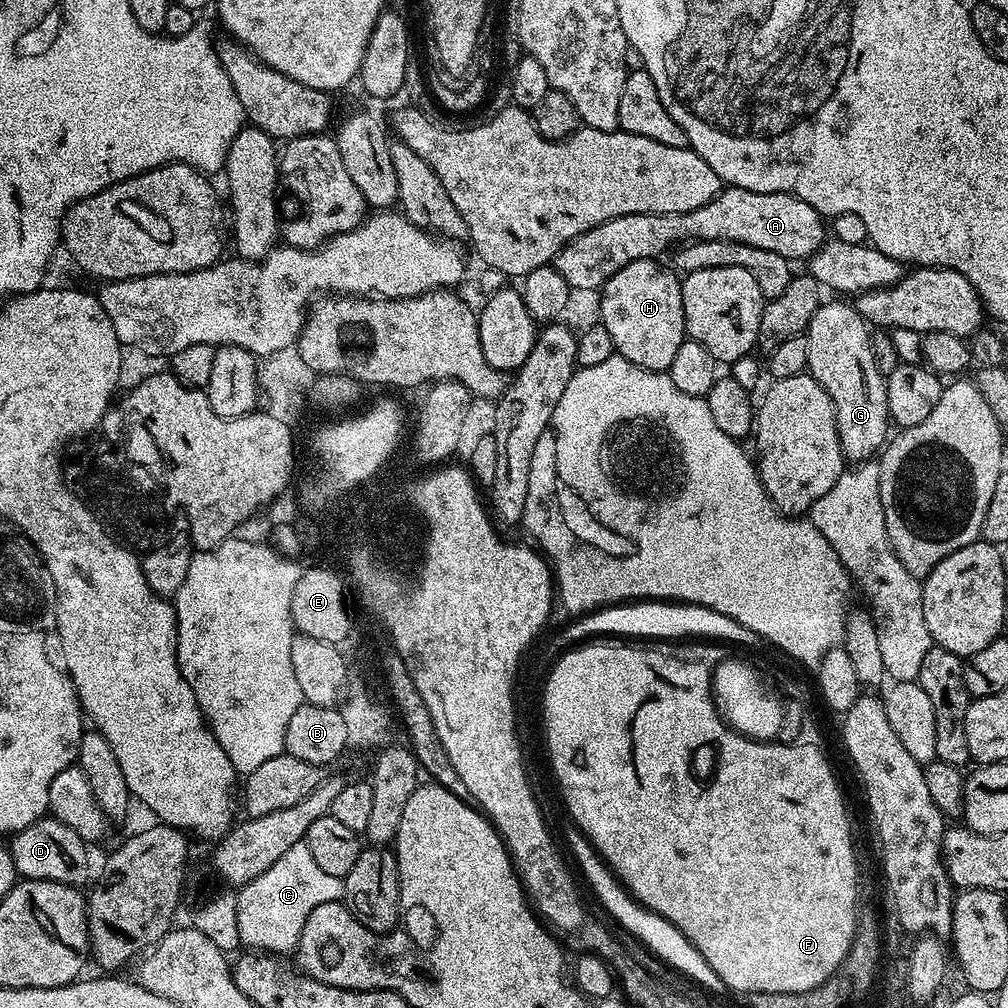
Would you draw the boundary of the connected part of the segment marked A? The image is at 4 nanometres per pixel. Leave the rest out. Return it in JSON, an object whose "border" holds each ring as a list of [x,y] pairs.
{"border":[[[731,186],[725,187],[706,206],[682,214],[626,214],[602,222],[586,234],[574,238],[556,255],[554,267],[577,293],[591,288],[603,289],[604,284],[622,266],[635,260],[663,257],[663,252],[675,249],[689,240],[725,240],[758,246],[758,250],[774,250],[790,262],[807,261],[826,239],[826,220],[802,198],[789,192],[755,192]]]}

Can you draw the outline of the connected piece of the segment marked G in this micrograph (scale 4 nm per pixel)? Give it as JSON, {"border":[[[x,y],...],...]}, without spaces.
{"border":[[[832,298],[829,302],[821,303],[808,323],[806,333],[806,354],[808,355],[807,371],[820,383],[830,394],[834,402],[836,411],[836,425],[838,426],[838,438],[842,446],[842,454],[845,461],[863,462],[871,460],[883,449],[886,441],[889,439],[890,417],[888,414],[888,403],[886,402],[886,378],[874,366],[874,354],[870,354],[870,325],[867,320],[861,316],[851,303],[843,304],[843,299]]]}

